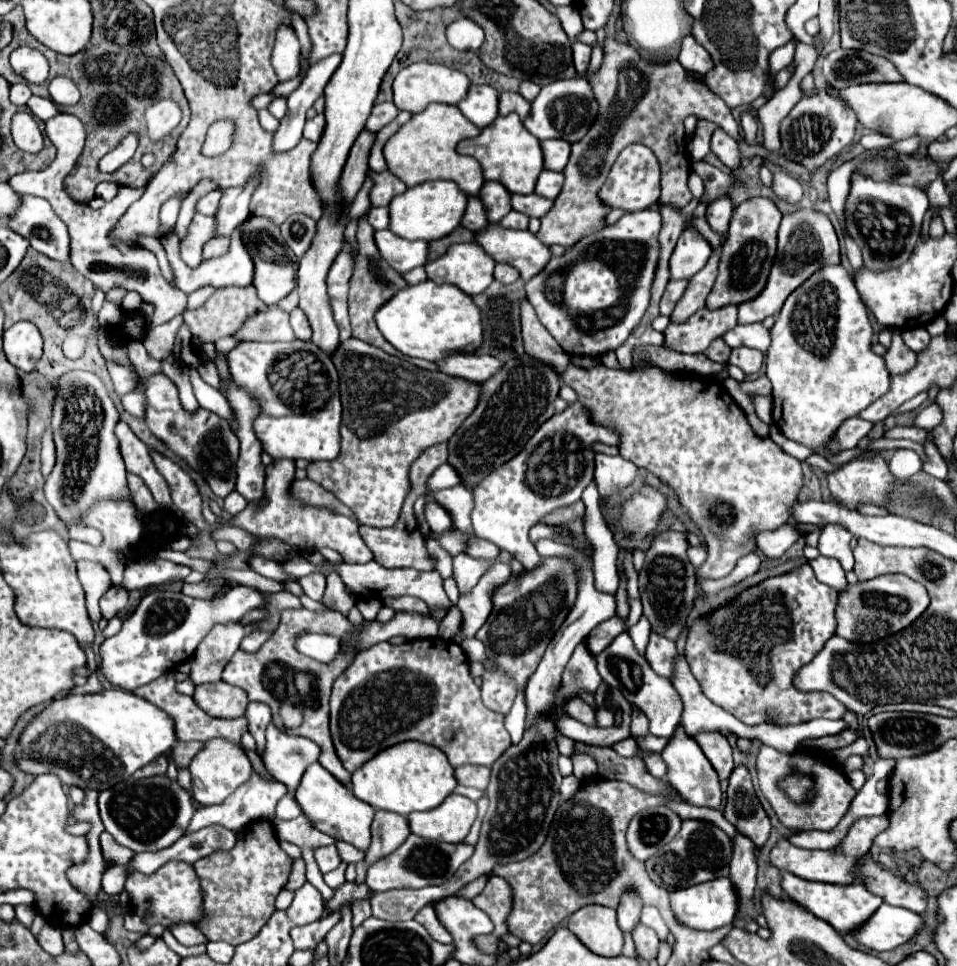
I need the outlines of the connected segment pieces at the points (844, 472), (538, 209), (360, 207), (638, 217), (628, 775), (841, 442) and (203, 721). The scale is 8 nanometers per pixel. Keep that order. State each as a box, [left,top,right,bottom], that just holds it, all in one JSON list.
[[827,457,893,509],[511,193,553,219],[351,177,371,219],[527,211,659,359],[575,743,665,793],[827,417,873,453],[135,673,247,743]]

